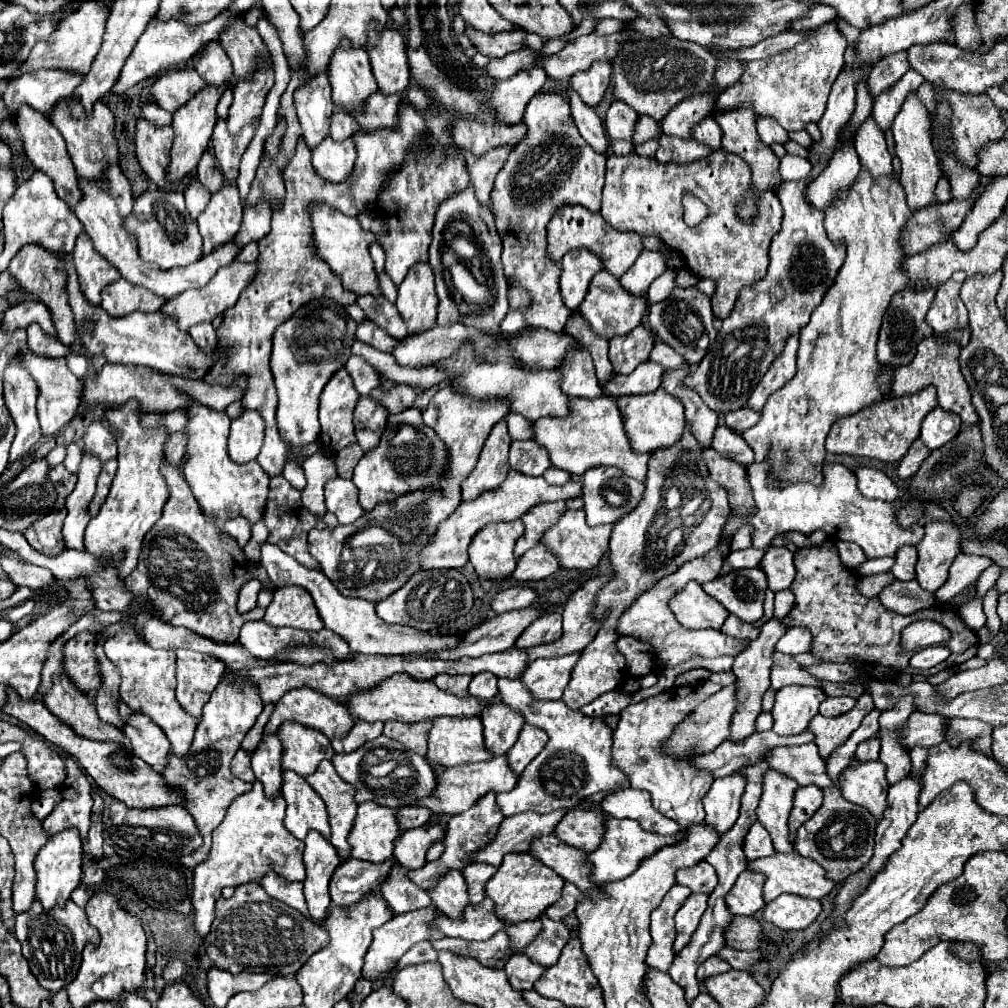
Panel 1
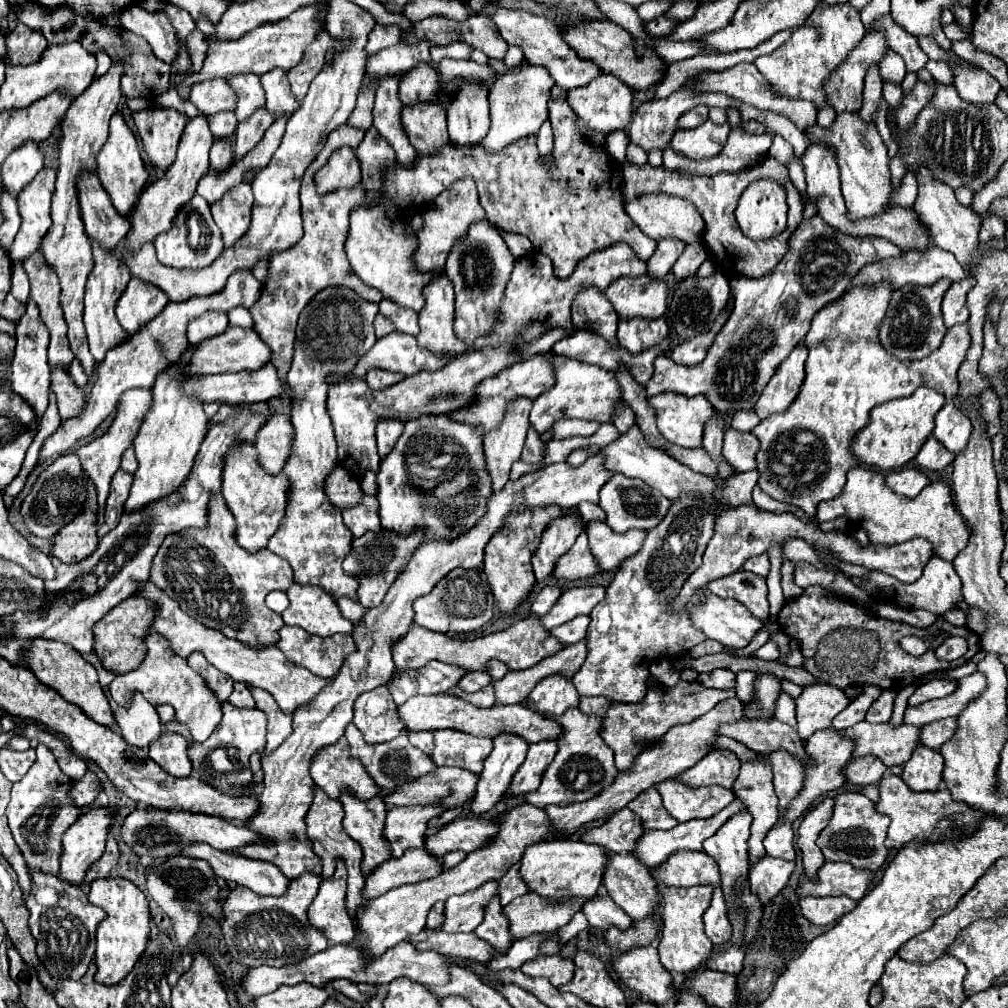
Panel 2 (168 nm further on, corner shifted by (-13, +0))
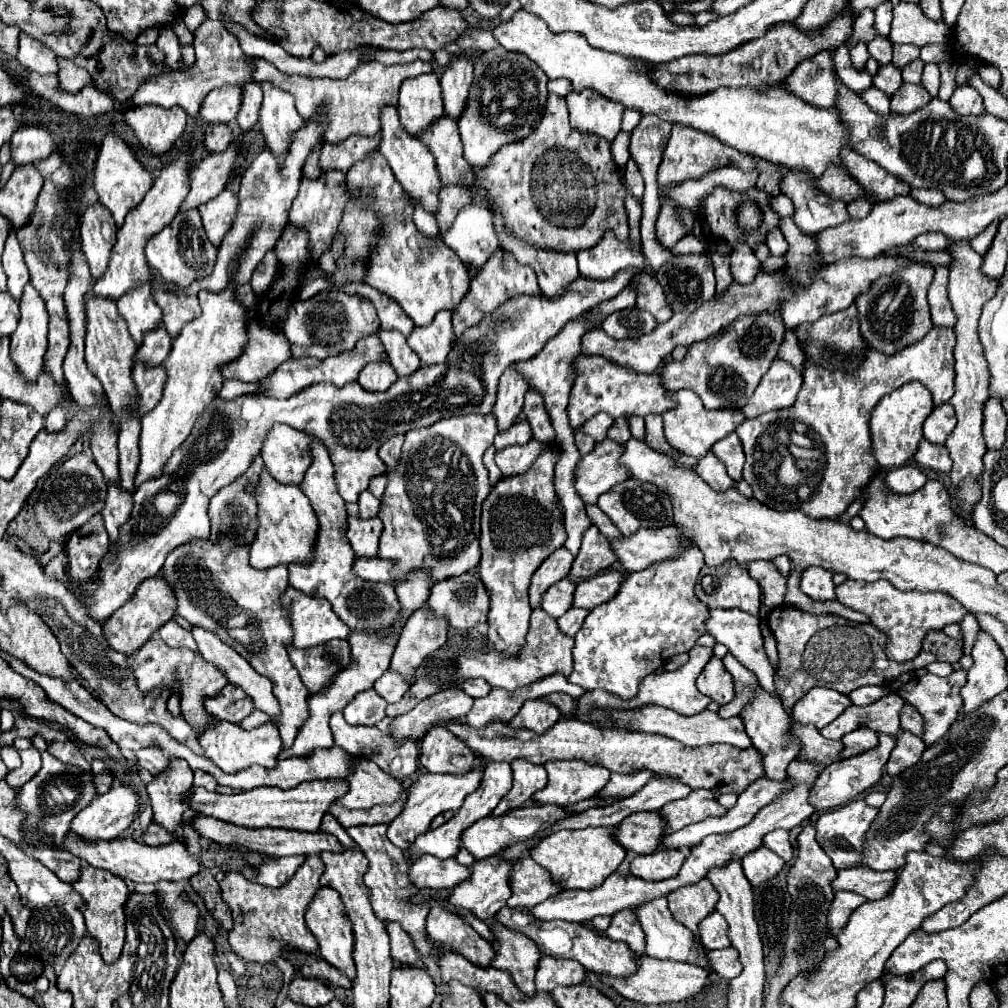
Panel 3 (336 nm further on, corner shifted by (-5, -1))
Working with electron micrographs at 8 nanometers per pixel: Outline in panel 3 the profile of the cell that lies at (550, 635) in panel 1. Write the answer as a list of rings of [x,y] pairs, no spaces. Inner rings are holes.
[[[573,607],[571,611],[567,611],[563,617],[559,617],[557,621],[559,621],[559,629],[565,633],[565,635],[575,635],[579,629],[581,629],[581,625],[583,625],[583,621],[585,621],[585,617],[589,615],[589,611],[587,609],[577,609],[577,607]]]

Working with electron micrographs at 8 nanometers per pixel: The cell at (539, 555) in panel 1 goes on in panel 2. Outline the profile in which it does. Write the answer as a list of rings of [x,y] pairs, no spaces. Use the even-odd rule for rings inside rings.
[[[581,532],[571,550],[563,556],[559,556],[559,562],[555,562],[553,576],[563,578],[563,580],[577,580],[577,578],[587,578],[597,574],[597,562],[589,552],[587,546],[587,534]]]

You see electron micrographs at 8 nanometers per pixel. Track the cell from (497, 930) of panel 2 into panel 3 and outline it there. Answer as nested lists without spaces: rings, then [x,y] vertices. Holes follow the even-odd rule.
[[[497,921],[491,923],[491,929],[497,935],[497,941],[493,943],[493,949],[497,951],[493,967],[507,971],[515,979],[519,991],[535,995],[535,967],[541,959],[537,945],[523,933],[511,931]]]

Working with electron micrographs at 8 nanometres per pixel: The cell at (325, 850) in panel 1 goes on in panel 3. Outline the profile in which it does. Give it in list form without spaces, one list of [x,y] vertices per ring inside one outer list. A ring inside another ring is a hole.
[[[331,887],[319,889],[319,893],[309,903],[305,921],[307,921],[307,927],[313,931],[313,935],[319,941],[319,953],[323,955],[323,959],[327,963],[331,963],[333,967],[337,967],[341,973],[345,973],[353,981],[355,979],[355,963],[351,959],[351,947],[353,947],[355,939],[351,935],[351,921],[347,919],[347,913],[343,911],[343,903],[341,903],[337,891]]]

